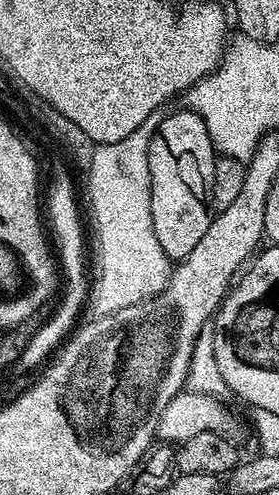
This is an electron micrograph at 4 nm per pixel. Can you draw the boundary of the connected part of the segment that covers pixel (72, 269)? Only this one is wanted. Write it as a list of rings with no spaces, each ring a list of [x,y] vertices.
[[[62,160],[54,161],[50,166],[50,180],[46,182],[44,190],[44,216],[49,231],[50,241],[53,245],[53,251],[57,257],[57,263],[60,269],[60,276],[62,279],[62,289],[60,292],[60,304],[55,310],[54,314],[48,319],[40,328],[39,326],[33,331],[30,340],[25,346],[24,350],[20,354],[16,361],[16,368],[20,371],[26,372],[41,366],[51,357],[51,354],[63,343],[63,340],[71,333],[71,330],[75,327],[75,320],[84,305],[87,305],[90,291],[91,291],[91,277],[90,272],[86,270],[86,260],[84,258],[84,234],[86,238],[86,228],[82,226],[82,220],[80,218],[80,210],[78,208],[78,202],[76,200],[76,192],[74,190],[74,182],[72,176]]]

